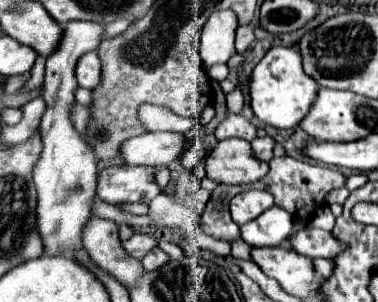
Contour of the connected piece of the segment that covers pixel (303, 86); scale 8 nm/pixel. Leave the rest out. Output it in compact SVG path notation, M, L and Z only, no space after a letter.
M286 46L270 48L250 74L250 108L254 116L266 126L274 128L298 126L298 122L302 120L302 116L306 116L310 104L314 102L316 92L318 84L304 74L302 58L294 48Z

